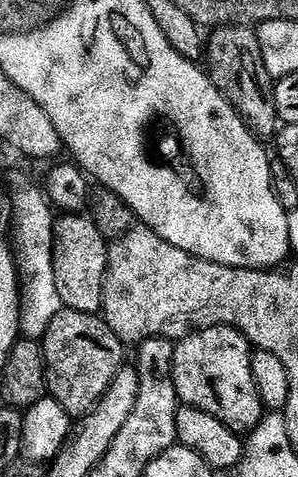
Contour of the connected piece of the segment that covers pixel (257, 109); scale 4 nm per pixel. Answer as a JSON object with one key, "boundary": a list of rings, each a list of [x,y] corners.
{"boundary":[[[222,24],[208,35],[207,63],[209,62],[211,77],[258,135],[266,136],[265,134],[273,133],[276,135],[279,130],[279,119],[273,95],[275,82],[269,77],[267,68],[263,64],[259,36],[252,25],[233,25]]]}

